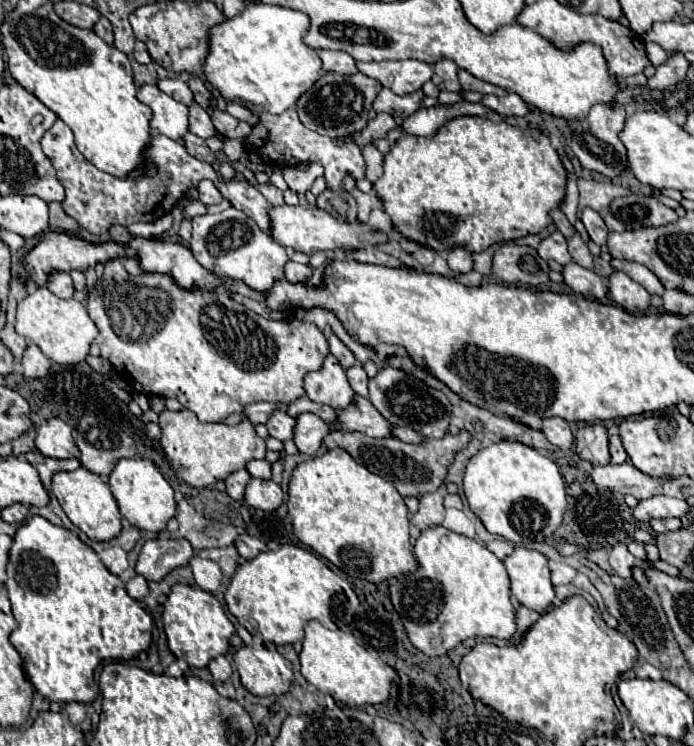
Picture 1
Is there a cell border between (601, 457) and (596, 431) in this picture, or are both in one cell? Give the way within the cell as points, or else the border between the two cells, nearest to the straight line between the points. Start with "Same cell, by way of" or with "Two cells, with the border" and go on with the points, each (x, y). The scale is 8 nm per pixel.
Same cell, by way of (600, 439)

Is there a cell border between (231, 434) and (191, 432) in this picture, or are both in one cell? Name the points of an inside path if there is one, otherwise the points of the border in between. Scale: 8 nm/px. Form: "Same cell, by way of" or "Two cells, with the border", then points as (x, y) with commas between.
Same cell, by way of (219, 431)

